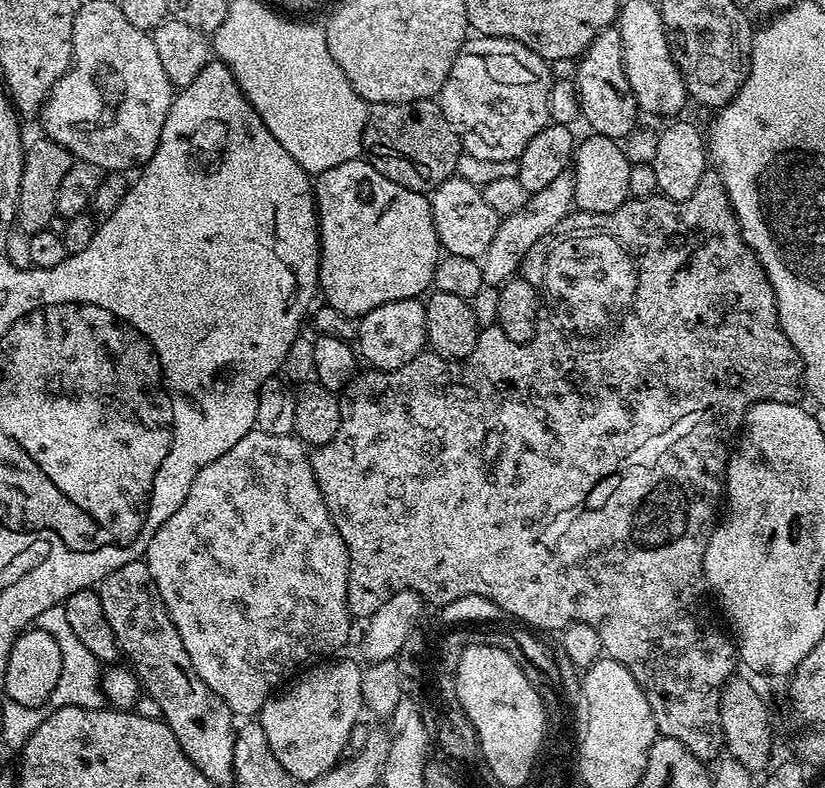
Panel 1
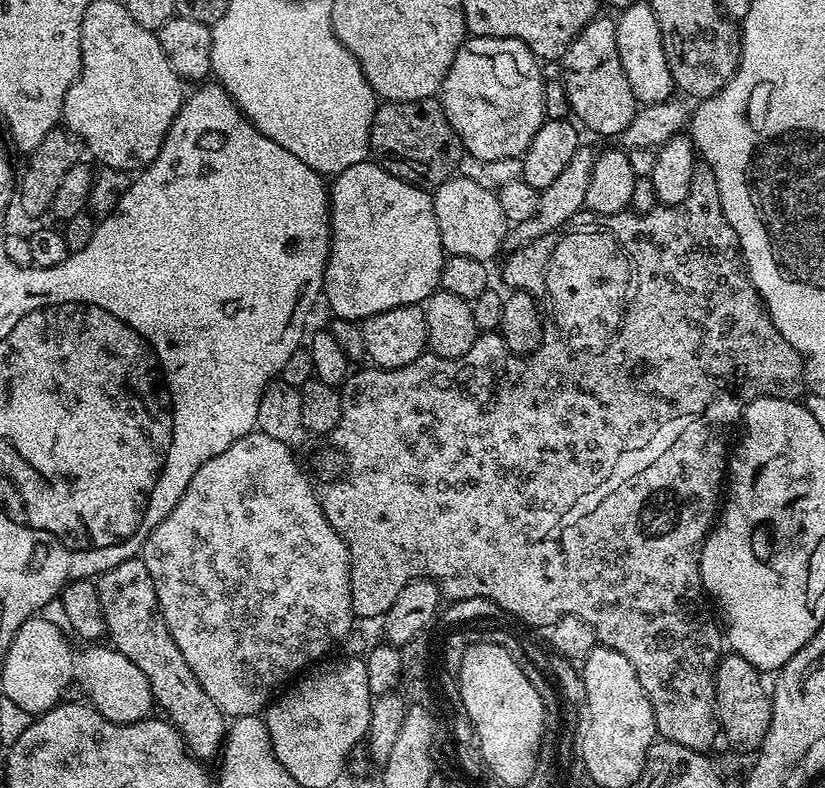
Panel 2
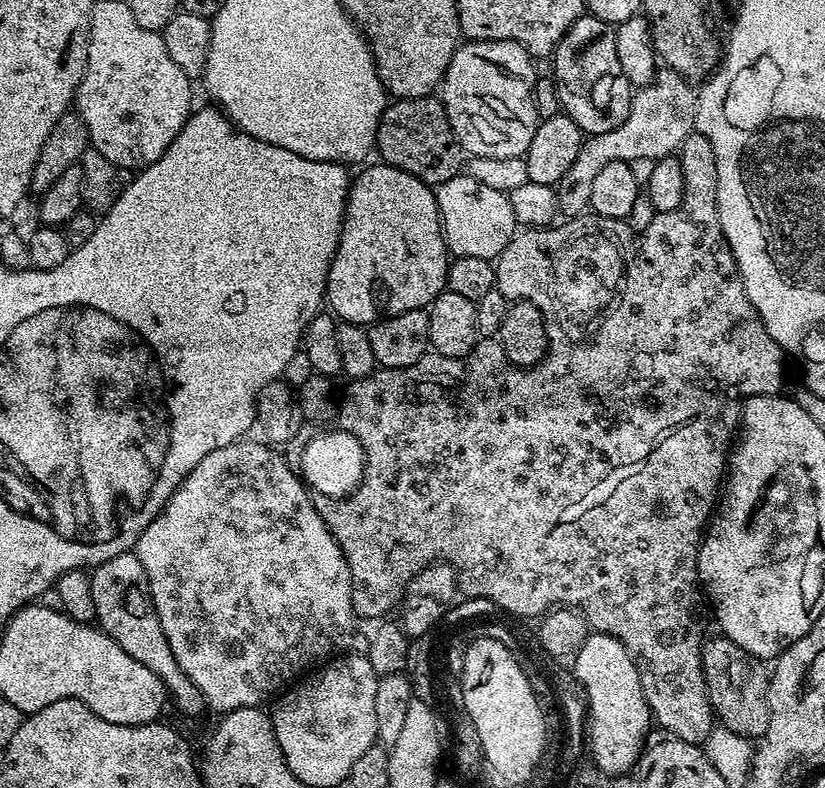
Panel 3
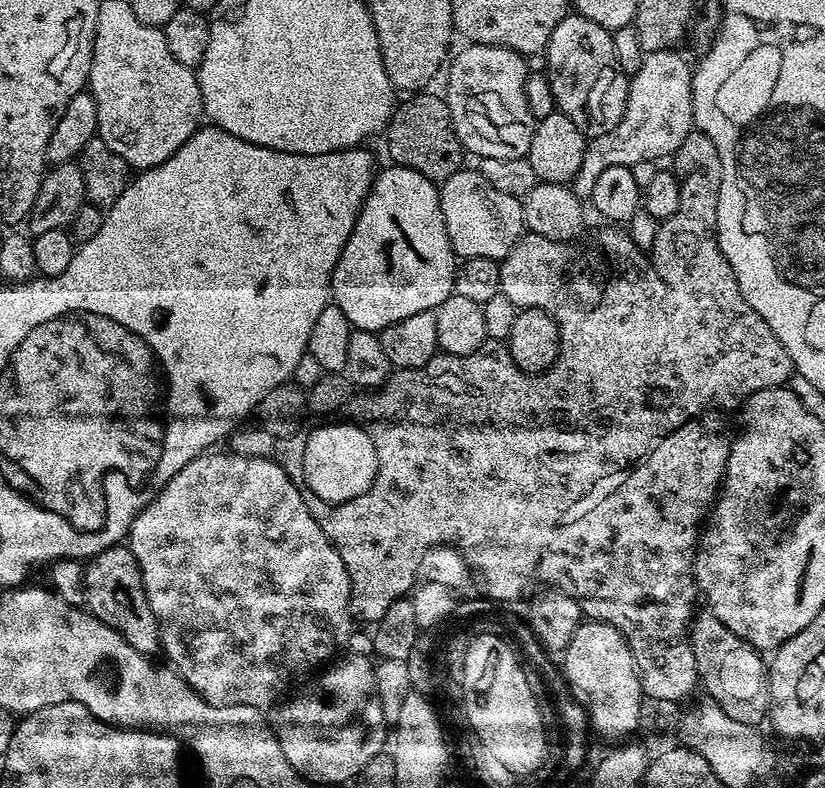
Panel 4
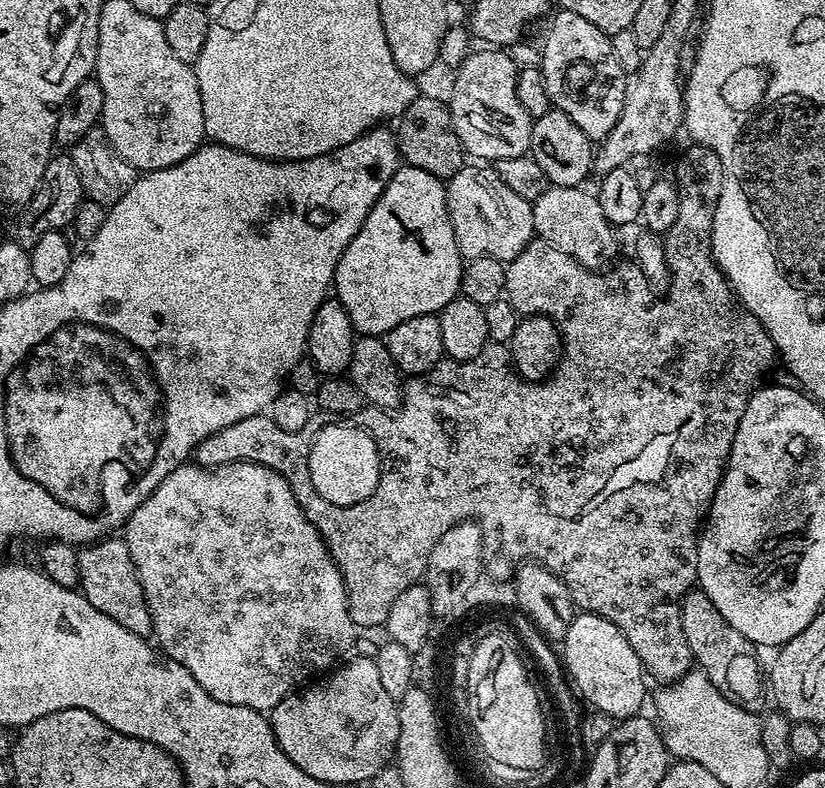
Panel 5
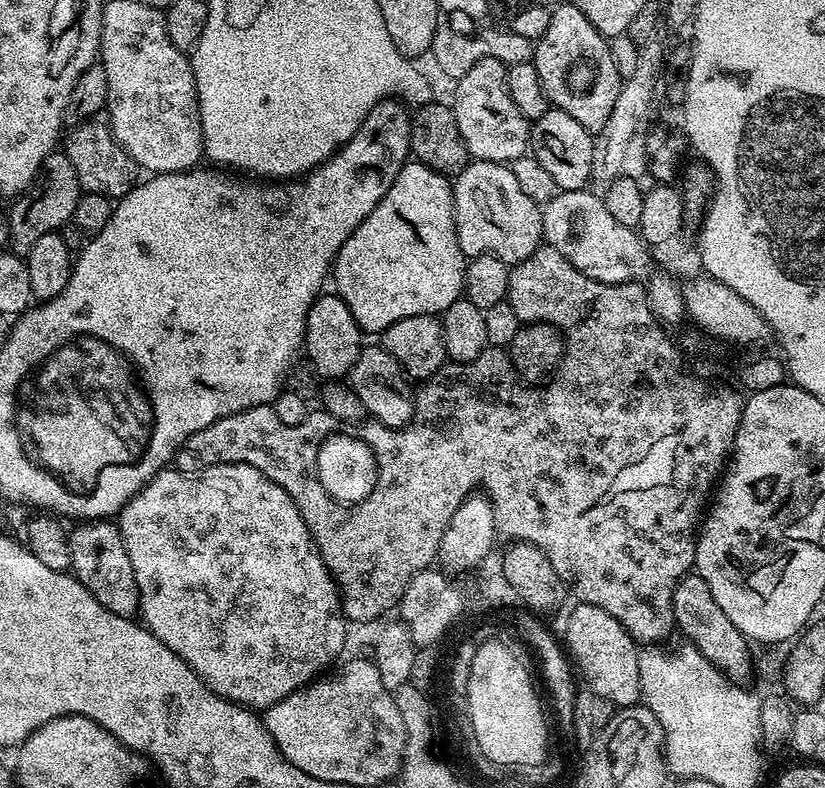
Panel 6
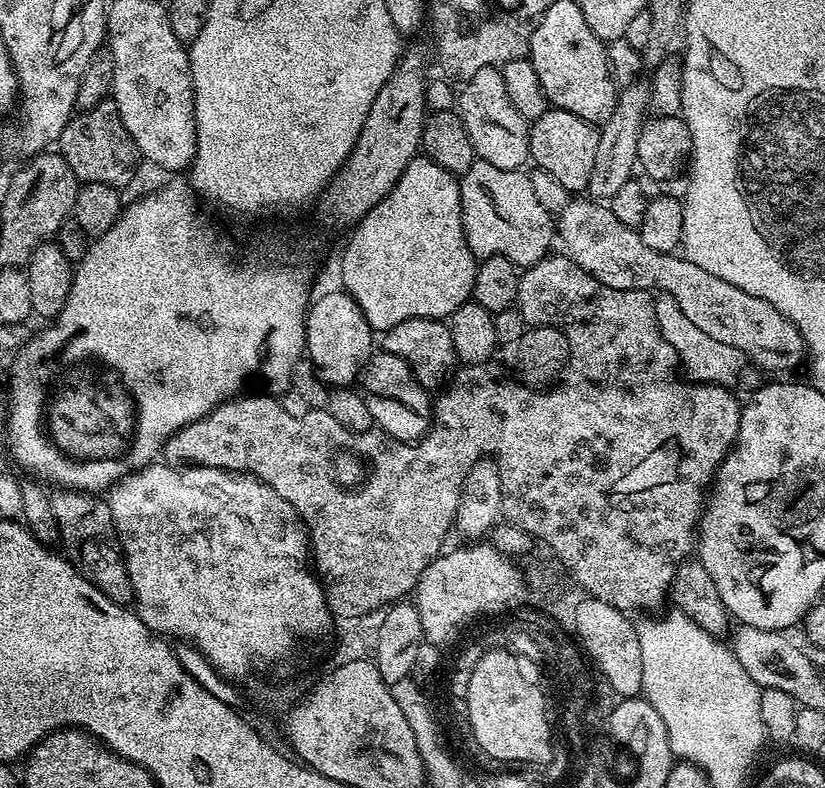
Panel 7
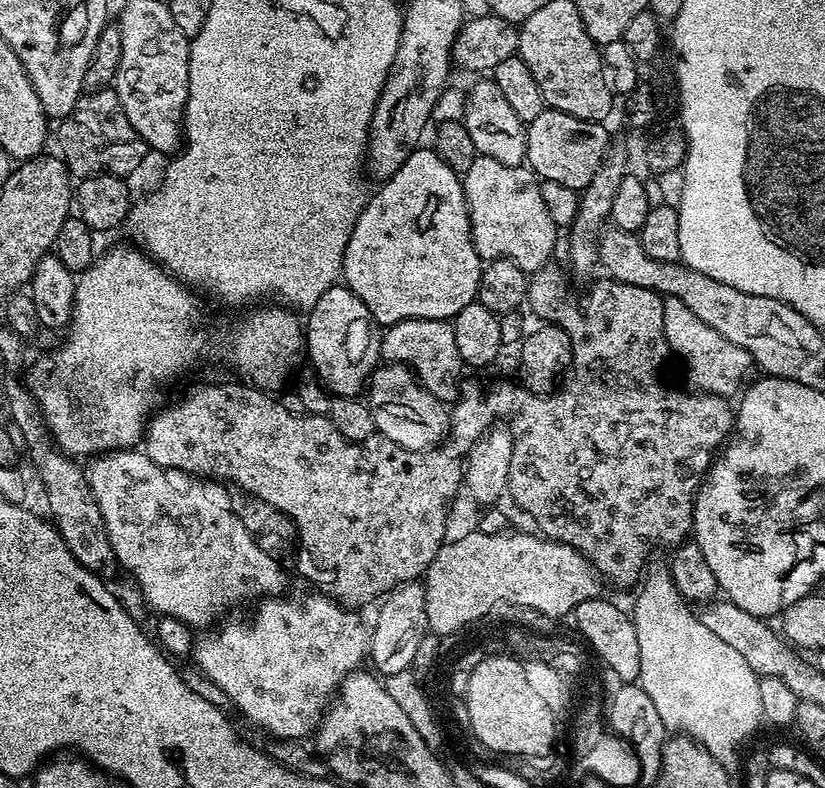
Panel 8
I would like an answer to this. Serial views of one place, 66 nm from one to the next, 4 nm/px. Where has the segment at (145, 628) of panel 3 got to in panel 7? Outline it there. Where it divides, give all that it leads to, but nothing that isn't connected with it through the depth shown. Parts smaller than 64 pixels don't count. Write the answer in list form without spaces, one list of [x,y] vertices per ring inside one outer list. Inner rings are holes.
[[[56,490],[49,495],[49,504],[54,518],[57,520],[59,543],[64,544],[64,548],[62,547],[63,555],[74,565],[76,572],[82,574],[82,578],[89,580],[98,590],[102,590],[102,594],[106,594],[106,598],[110,598],[115,604],[127,605],[132,600],[130,574],[126,570],[120,541],[116,538],[114,518],[107,499],[96,494],[85,494],[83,491]]]

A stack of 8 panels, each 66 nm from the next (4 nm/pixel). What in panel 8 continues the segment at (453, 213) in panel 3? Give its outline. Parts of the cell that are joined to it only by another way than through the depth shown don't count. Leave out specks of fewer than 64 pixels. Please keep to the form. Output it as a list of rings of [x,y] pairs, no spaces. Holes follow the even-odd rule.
[[[477,155],[470,165],[470,170],[462,173],[464,197],[468,203],[468,217],[472,227],[472,241],[481,261],[515,260],[525,274],[539,273],[540,269],[549,267],[552,251],[556,248],[556,223],[550,218],[550,210],[546,210],[546,202],[542,200],[540,180],[535,172],[527,166],[506,166],[502,162],[494,162],[494,158]]]

